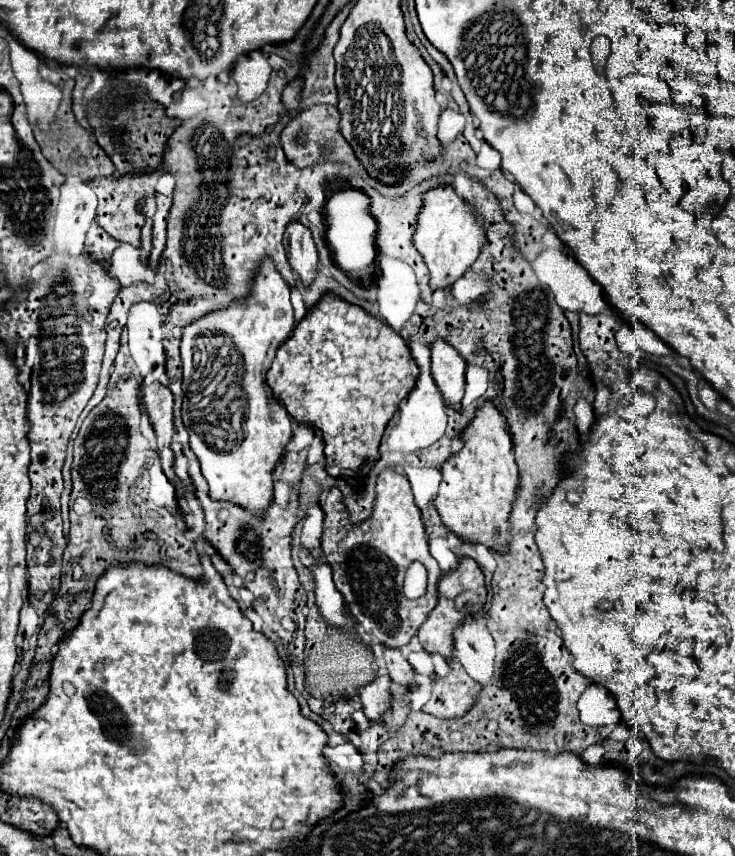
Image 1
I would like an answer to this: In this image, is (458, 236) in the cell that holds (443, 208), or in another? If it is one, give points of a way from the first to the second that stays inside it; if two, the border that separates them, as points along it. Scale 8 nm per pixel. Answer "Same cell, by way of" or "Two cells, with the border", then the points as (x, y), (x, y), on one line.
Same cell, by way of (449, 222)

